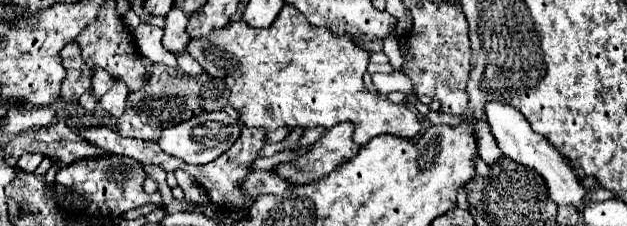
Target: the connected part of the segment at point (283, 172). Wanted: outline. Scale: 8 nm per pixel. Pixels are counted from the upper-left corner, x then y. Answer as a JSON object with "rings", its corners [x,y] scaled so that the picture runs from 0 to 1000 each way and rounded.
{"rings":[[[542,544],[523,571],[482,695],[447,721],[437,757],[469,827],[504,801],[571,677],[574,650],[565,642],[561,588],[561,544]]]}

